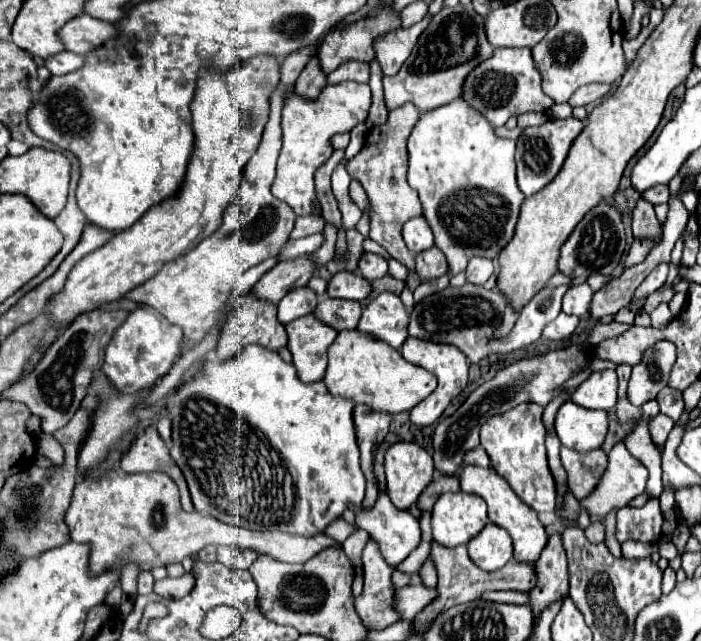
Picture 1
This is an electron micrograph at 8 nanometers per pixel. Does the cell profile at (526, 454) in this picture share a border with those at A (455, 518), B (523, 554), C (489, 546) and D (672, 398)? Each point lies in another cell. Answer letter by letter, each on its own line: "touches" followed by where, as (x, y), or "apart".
A: apart
B: touches (512, 488)
C: apart
D: apart

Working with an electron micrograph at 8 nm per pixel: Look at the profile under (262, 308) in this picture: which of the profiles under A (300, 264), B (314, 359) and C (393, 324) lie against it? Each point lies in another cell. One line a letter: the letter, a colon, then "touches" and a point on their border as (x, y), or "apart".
A: touches (261, 299)
B: touches (286, 335)
C: apart

